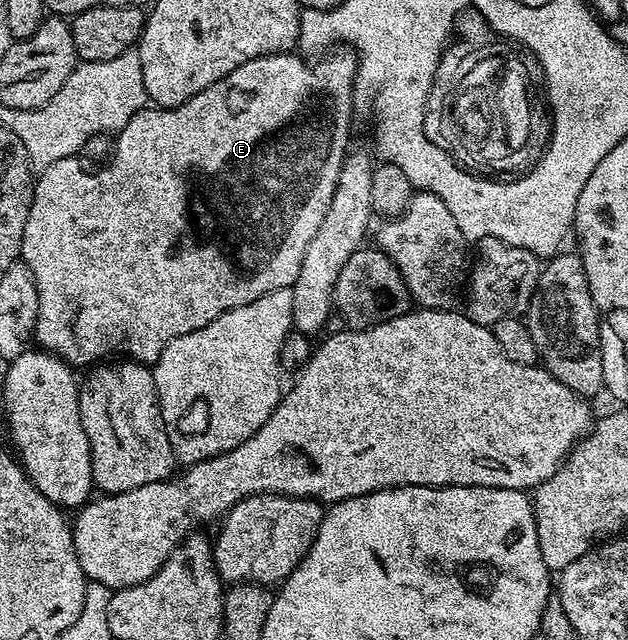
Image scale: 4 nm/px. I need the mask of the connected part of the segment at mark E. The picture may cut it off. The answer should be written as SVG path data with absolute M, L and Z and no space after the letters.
M337 47L326 57L321 57L318 61L304 61L301 57L296 57L296 52L288 53L272 53L266 57L256 57L247 63L243 63L239 67L235 67L235 71L231 71L223 79L219 79L219 83L211 83L211 87L207 87L203 91L199 91L199 95L195 95L187 103L183 103L174 109L162 109L160 107L146 107L139 110L131 120L116 134L115 140L112 142L112 154L108 158L106 169L97 167L92 173L89 169L84 169L80 156L72 156L69 158L59 159L58 162L51 163L46 169L40 170L36 174L35 184L33 187L33 198L31 199L31 211L27 215L27 227L23 227L23 243L21 244L20 260L25 261L27 268L33 272L33 285L37 288L37 341L42 350L53 354L54 357L60 357L71 367L77 365L85 365L84 367L93 367L98 363L104 362L108 353L117 353L113 355L124 355L126 358L142 363L155 363L161 361L161 353L167 347L167 343L171 343L171 339L179 339L179 335L187 335L191 331L199 331L199 327L207 327L207 323L211 323L215 319L219 319L219 315L223 315L227 311L231 311L235 307L243 307L247 303L251 303L255 299L259 299L263 295L267 295L271 291L279 291L280 289L288 289L293 286L295 279L299 279L299 269L303 267L303 254L307 251L307 243L311 243L311 239L315 239L315 231L319 231L319 223L323 223L323 215L327 215L327 207L331 207L331 195L335 195L335 187L339 179L339 171L341 164L345 158L347 150L350 148L349 127L353 123L353 109L355 110L355 102L353 100L353 83L357 74L357 54L349 47Z

